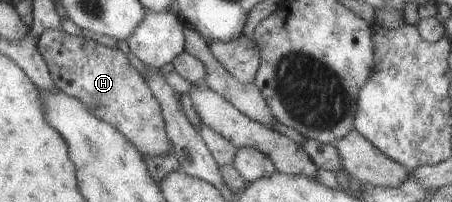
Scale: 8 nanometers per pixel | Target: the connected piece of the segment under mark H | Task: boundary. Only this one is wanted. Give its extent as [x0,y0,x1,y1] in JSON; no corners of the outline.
[36,28,174,156]

